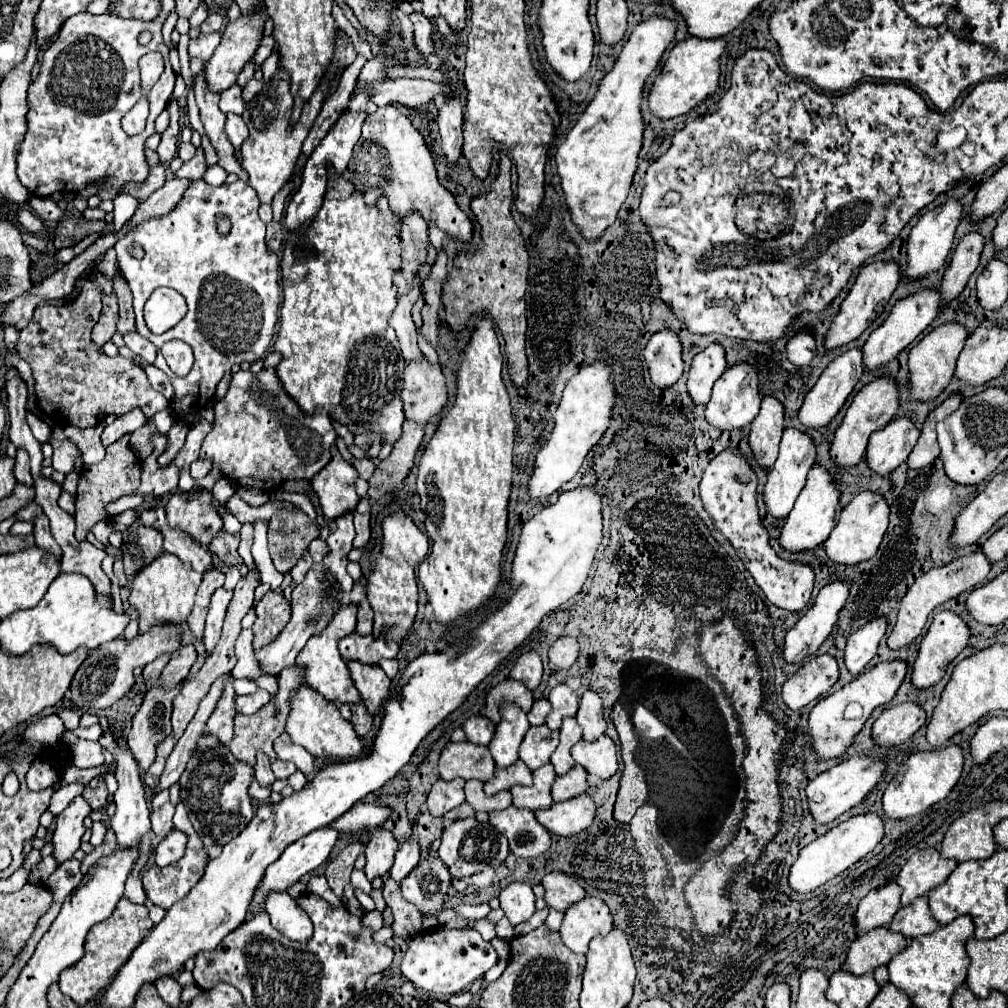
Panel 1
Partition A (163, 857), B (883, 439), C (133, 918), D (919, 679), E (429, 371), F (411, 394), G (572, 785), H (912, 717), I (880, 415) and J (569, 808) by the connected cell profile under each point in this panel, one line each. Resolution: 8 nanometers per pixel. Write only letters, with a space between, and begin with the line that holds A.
A
B
C
D
E F
G
H
I
J

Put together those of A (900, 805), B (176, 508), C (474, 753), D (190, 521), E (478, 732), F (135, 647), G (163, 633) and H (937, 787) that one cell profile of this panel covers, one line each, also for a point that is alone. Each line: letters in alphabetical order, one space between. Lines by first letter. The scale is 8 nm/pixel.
A H
B D
C
E
F G

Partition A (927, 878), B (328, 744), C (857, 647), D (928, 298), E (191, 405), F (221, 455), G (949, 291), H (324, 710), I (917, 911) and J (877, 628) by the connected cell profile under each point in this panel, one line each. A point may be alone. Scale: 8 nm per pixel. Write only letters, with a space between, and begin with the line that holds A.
A
B H
C J
D
E
F
G
I

